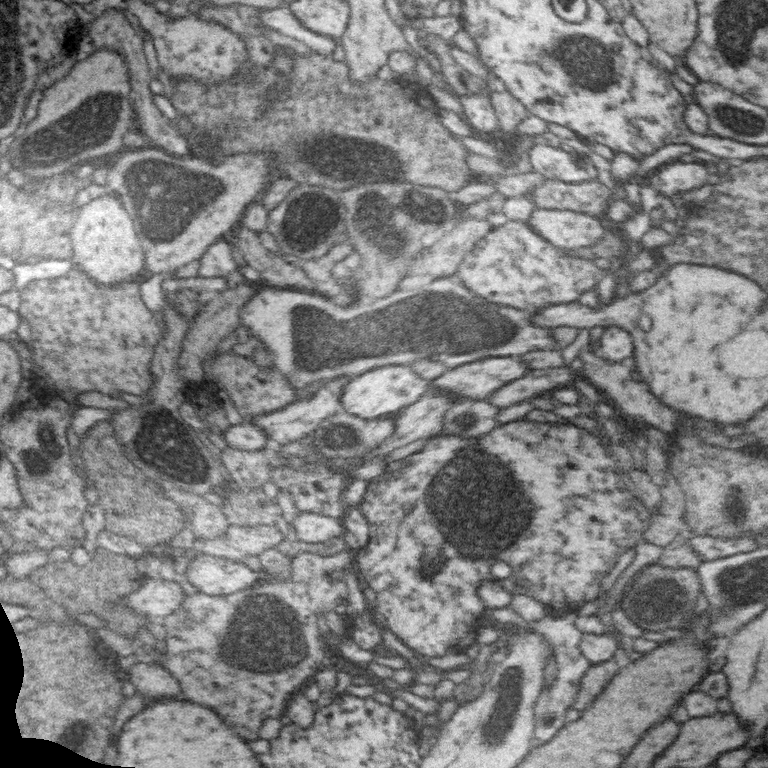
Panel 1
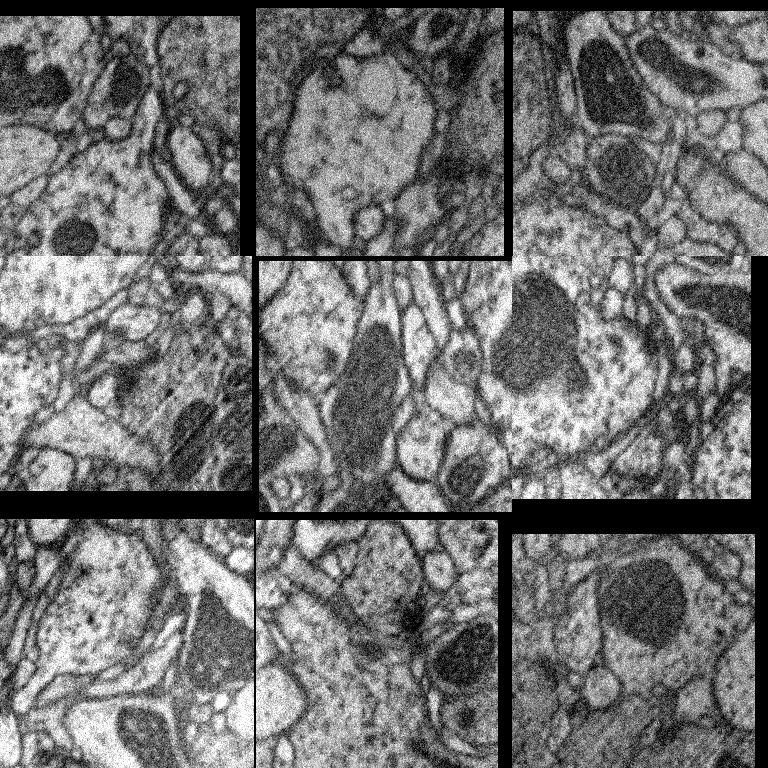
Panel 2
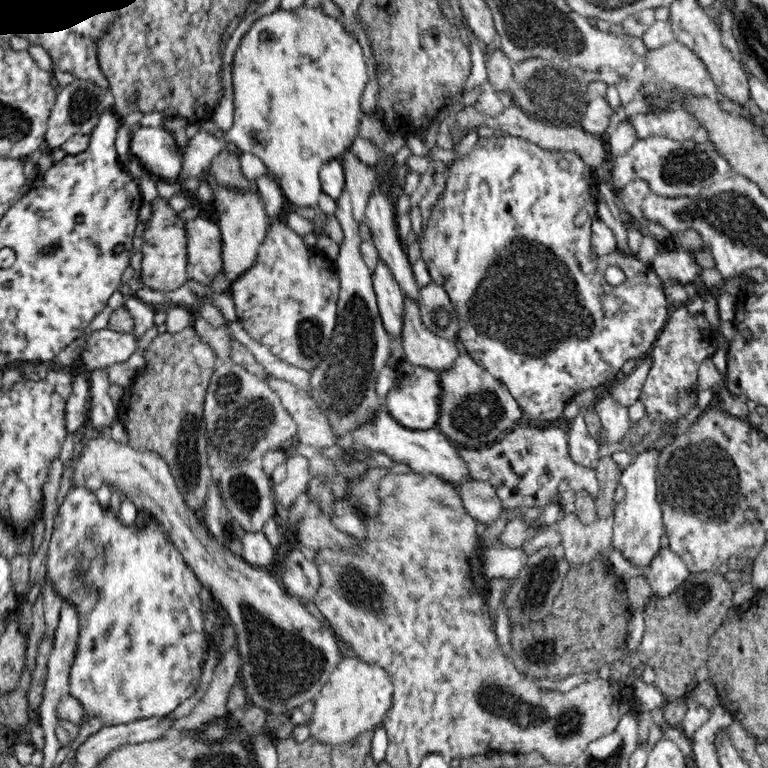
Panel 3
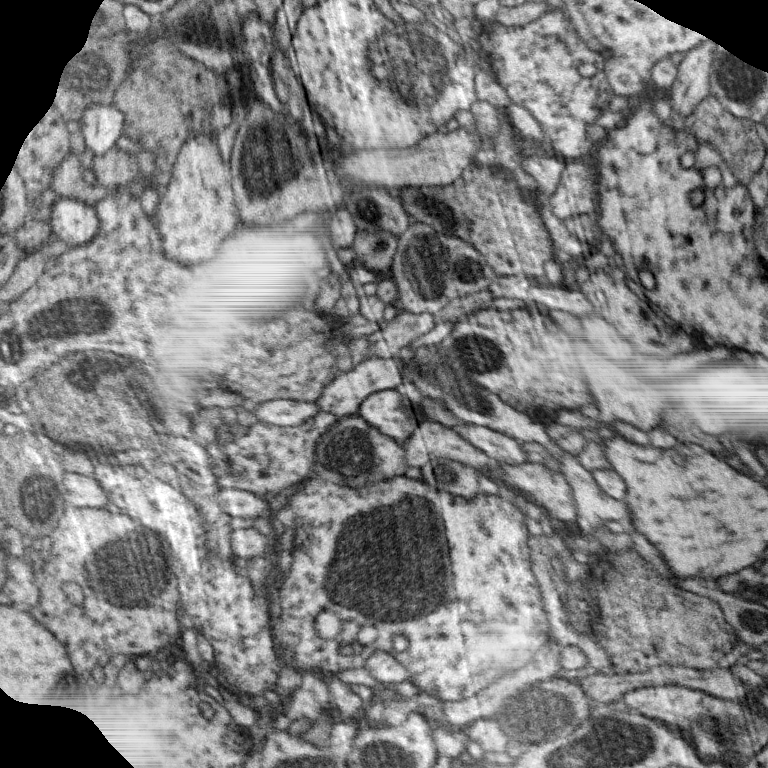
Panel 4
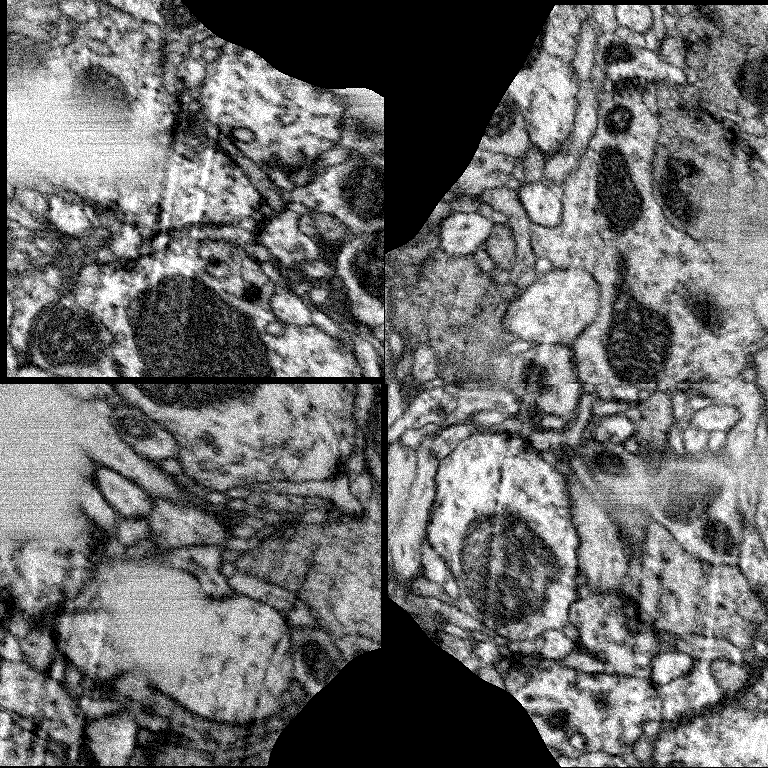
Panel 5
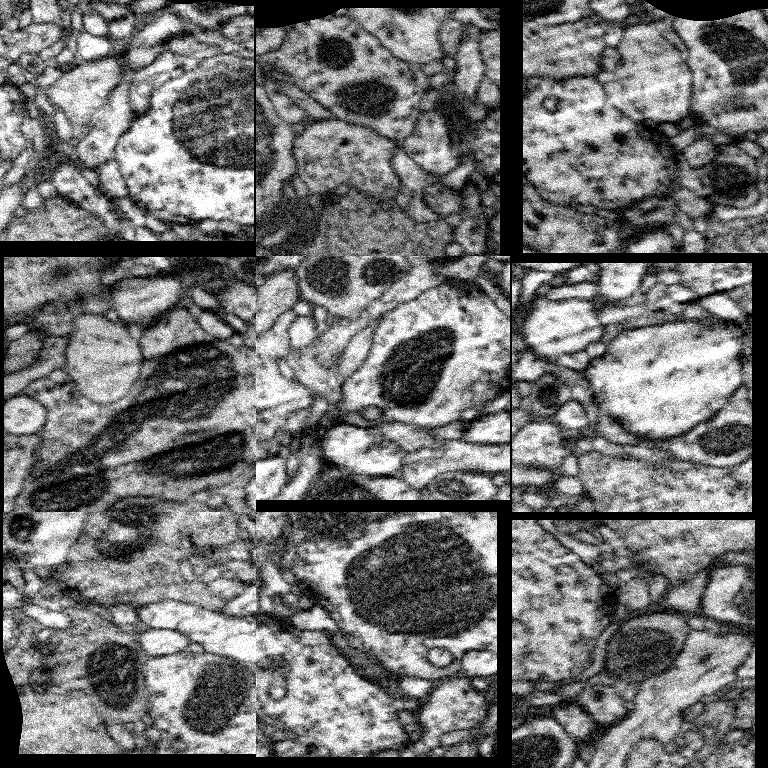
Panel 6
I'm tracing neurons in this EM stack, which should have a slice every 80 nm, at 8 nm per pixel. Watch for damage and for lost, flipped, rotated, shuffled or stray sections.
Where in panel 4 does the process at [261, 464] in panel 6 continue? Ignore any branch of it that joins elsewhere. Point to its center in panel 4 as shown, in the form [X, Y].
[286, 413]

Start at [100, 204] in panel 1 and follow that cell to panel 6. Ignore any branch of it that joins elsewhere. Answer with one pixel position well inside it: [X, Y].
[104, 362]

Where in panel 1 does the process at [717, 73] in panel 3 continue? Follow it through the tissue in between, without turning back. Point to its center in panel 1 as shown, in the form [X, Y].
[702, 741]

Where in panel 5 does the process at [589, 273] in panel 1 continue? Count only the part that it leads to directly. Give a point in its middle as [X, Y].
[36, 546]

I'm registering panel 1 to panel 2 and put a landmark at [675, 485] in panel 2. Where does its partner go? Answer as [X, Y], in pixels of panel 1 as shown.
[342, 671]

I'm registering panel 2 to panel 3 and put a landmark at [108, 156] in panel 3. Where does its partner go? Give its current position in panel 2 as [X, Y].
[145, 146]

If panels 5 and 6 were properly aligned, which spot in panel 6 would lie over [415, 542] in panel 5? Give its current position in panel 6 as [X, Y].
[139, 73]

